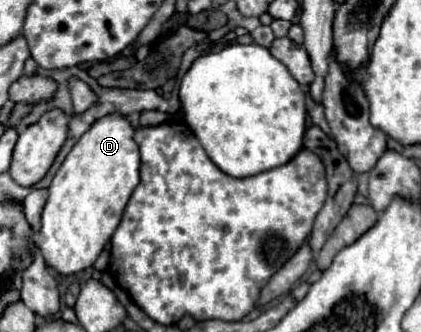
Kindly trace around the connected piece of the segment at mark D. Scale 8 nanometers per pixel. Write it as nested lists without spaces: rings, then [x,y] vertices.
[[[106,114],[82,134],[82,138],[76,142],[76,146],[70,150],[70,154],[58,168],[52,184],[48,186],[48,200],[41,215],[40,232],[36,236],[36,244],[48,266],[58,270],[60,274],[76,274],[96,262],[96,258],[104,250],[104,244],[118,228],[130,194],[140,182],[138,168],[140,152],[138,144],[134,142],[134,128],[124,114]]]

